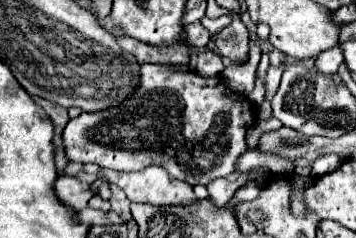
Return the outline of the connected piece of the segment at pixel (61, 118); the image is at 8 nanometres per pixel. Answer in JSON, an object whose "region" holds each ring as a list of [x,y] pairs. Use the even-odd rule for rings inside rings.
{"region":[[[34,96],[34,102],[38,102],[42,106],[42,110],[50,116],[50,120],[54,124],[54,134],[62,134],[66,122],[70,120],[68,118],[68,110],[62,108],[62,106],[58,106],[58,104],[54,104],[54,102],[50,102],[50,100],[44,100],[40,96]]]}

